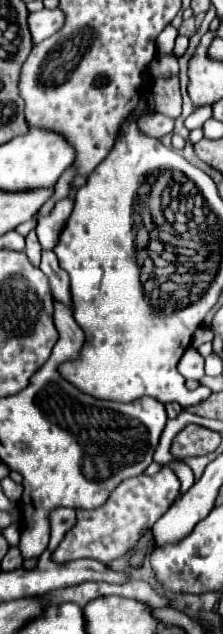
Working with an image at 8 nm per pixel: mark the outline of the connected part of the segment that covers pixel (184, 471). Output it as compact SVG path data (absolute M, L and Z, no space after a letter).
M173 461L168 463L167 466L170 466L170 468L172 468L172 470L174 470L175 474L178 476L181 482L181 494L188 491L189 485L193 485L195 483L192 470L185 463Z

